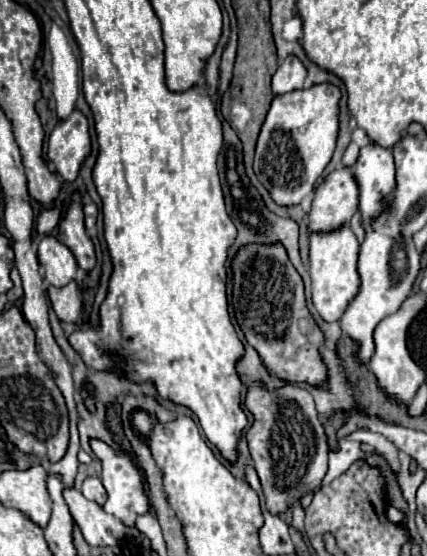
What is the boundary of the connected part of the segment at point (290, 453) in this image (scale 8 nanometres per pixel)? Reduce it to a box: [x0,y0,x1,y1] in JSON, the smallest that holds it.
[244,382,328,516]

